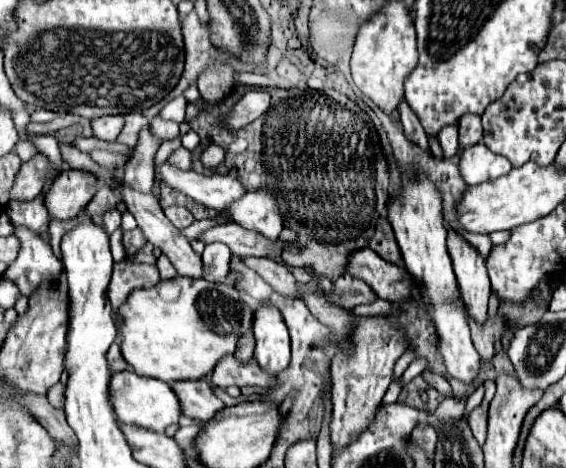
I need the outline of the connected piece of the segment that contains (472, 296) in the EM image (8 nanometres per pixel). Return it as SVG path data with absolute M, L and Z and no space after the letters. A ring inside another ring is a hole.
M448 228L448 254L452 258L454 274L458 278L458 288L464 304L476 322L486 320L488 296L490 296L490 280L486 272L486 260L480 252L468 244L456 230Z

